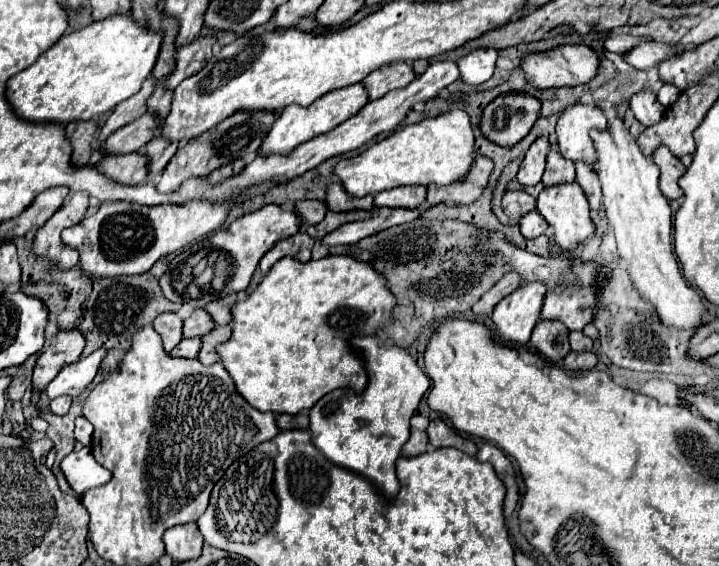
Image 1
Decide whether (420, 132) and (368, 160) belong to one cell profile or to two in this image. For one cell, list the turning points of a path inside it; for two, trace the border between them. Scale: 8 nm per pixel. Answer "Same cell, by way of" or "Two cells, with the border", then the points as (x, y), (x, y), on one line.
Same cell, by way of (408, 132)

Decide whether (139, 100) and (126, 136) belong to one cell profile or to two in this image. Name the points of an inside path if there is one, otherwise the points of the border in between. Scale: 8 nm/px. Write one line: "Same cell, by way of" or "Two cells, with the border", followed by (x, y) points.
Two cells, with the border (102, 153), (104, 142), (109, 138), (109, 135), (113, 134), (113, 131), (136, 121), (148, 112)

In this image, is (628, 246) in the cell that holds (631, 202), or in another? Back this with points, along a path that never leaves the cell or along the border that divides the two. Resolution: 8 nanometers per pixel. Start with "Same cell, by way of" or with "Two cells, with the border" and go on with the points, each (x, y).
Same cell, by way of (626, 224)

